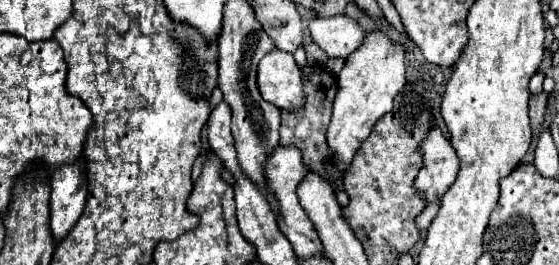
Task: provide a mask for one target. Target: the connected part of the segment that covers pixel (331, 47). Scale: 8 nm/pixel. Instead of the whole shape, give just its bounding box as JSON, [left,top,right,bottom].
[310,16,364,60]

